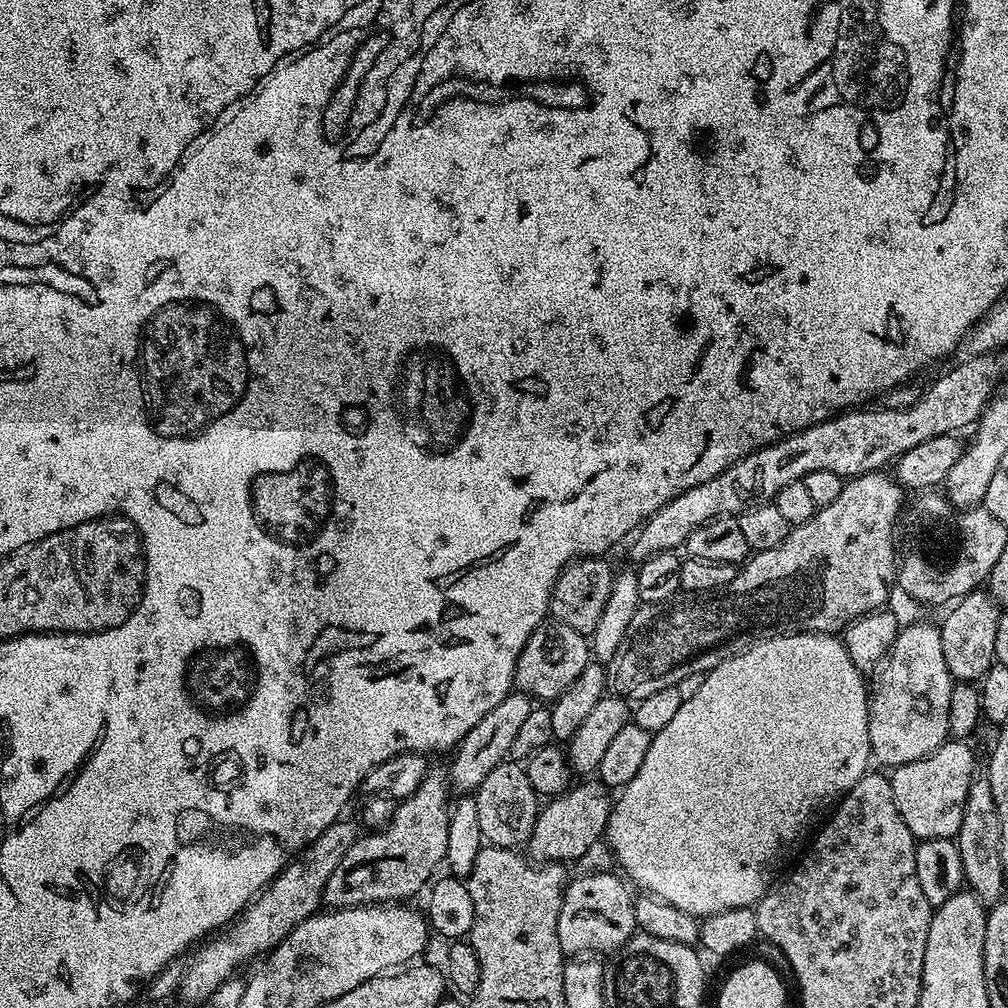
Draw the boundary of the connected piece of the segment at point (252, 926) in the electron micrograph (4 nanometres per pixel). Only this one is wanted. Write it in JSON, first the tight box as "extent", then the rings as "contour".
{"extent":[178,818,362,1005],"contour":[[[341,818],[326,826],[326,830],[322,830],[322,834],[314,838],[314,842],[306,845],[297,859],[273,878],[271,884],[244,909],[227,931],[199,949],[201,952],[193,958],[192,965],[189,963],[184,969],[184,977],[180,980],[178,989],[179,998],[188,1004],[203,1005],[210,994],[218,990],[218,986],[239,973],[236,971],[243,964],[250,963],[252,959],[255,961],[261,954],[277,948],[303,920],[316,915],[324,899],[326,882],[330,882],[330,874],[334,874],[346,850],[350,850],[350,846],[354,846],[354,842],[362,835],[361,825],[355,819],[352,820]]]}

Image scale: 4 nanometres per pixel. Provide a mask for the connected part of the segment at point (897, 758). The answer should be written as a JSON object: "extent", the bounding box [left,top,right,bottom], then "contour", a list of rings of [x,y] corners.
{"extent":[868,623,954,770],"contour":[[[905,623],[875,676],[868,697],[872,760],[891,770],[906,762],[918,762],[941,748],[949,739],[950,690],[954,681],[946,666],[946,654],[942,654],[939,627],[935,623]]]}

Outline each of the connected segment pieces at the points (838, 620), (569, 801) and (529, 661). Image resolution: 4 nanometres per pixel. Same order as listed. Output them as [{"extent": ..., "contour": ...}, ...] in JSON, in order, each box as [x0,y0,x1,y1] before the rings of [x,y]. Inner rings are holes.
[{"extent":[607,470,906,702],"contour":[[[881,470],[868,472],[864,476],[851,477],[845,483],[842,494],[838,494],[838,498],[834,498],[834,502],[830,502],[824,508],[817,508],[814,518],[810,518],[810,522],[795,525],[789,531],[787,538],[778,546],[755,553],[737,571],[734,582],[730,582],[725,588],[716,588],[712,592],[685,592],[673,599],[663,600],[657,604],[644,604],[640,607],[634,614],[634,618],[630,618],[630,627],[626,630],[626,638],[622,638],[622,646],[618,646],[614,658],[607,661],[608,692],[614,696],[623,696],[629,702],[638,702],[642,698],[650,698],[650,694],[655,694],[658,690],[677,687],[682,682],[682,678],[686,678],[690,674],[711,672],[723,660],[729,660],[730,657],[738,655],[745,648],[751,648],[759,641],[769,640],[775,636],[793,636],[796,632],[840,634],[854,621],[861,620],[872,612],[881,611],[887,605],[884,603],[888,600],[888,591],[894,588],[894,581],[898,576],[898,548],[897,545],[896,548],[892,545],[892,527],[895,524],[897,527],[898,517],[901,515],[902,505],[905,503],[904,495],[906,495],[905,489],[889,473],[889,477],[886,473],[887,471]]]},{"extent":[526,778,614,862],"contour":[[[588,778],[585,784],[573,783],[563,796],[549,799],[536,814],[536,825],[526,848],[536,862],[575,862],[587,848],[598,842],[608,831],[608,819],[614,803],[610,790],[599,779]]]},{"extent":[514,622,590,702],"contour":[[[545,622],[536,627],[530,638],[526,638],[526,646],[522,646],[522,654],[518,654],[518,666],[514,670],[515,691],[523,692],[536,702],[557,700],[570,690],[574,678],[586,670],[588,663],[590,640],[585,633],[565,624]]]}]

